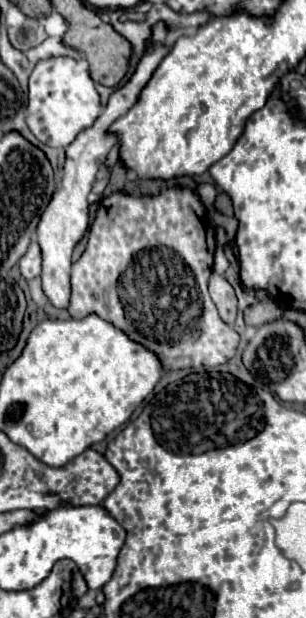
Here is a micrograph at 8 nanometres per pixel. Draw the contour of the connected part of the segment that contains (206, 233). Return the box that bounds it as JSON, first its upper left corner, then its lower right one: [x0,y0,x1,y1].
[71,188,239,372]

